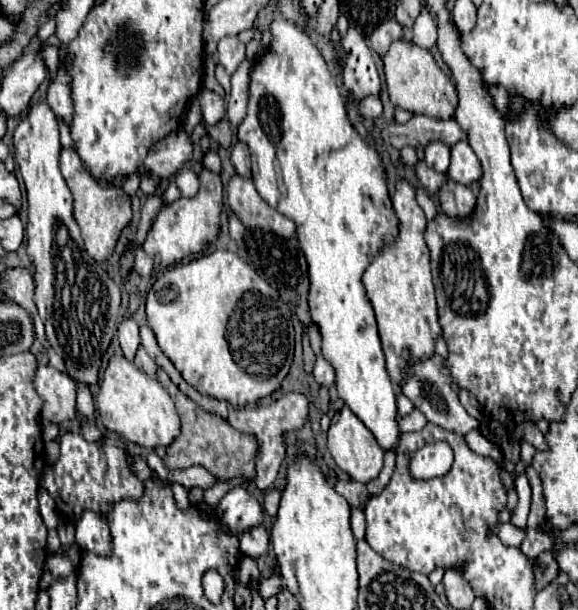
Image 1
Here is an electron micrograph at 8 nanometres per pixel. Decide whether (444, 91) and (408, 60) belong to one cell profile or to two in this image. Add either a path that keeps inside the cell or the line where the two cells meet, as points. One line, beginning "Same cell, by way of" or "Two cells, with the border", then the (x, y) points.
Same cell, by way of (440, 77)

